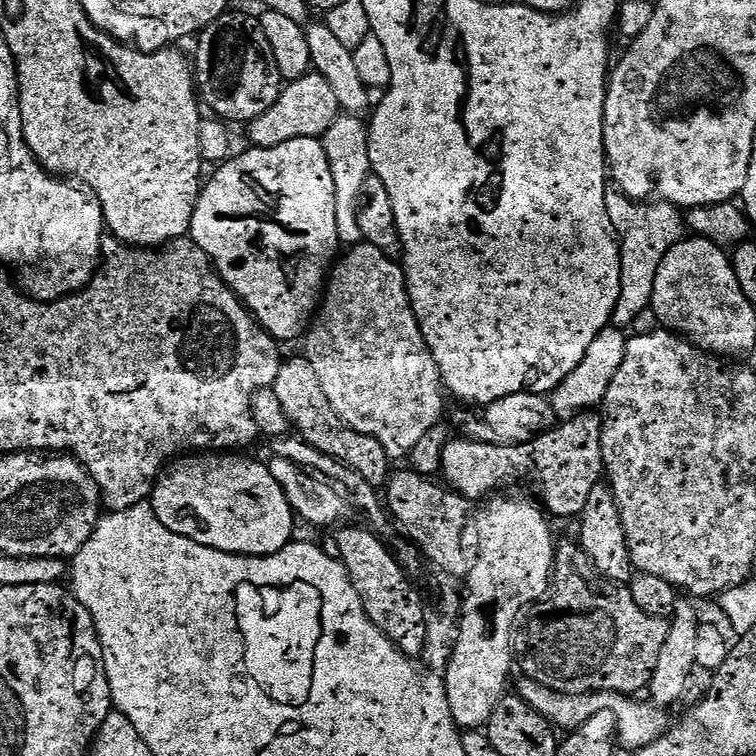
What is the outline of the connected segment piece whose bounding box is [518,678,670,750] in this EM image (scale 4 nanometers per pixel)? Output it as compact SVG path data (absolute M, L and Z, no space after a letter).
M524 678L521 679L518 695L538 714L542 714L553 726L560 730L575 730L581 728L594 714L599 712L609 712L614 714L616 719L616 734L621 745L624 744L629 750L645 748L650 746L662 734L666 734L670 727L669 713L665 709L659 708L657 704L649 702L644 698L633 698L628 694L619 692L587 692L586 694L566 694L565 692L555 692L538 682Z

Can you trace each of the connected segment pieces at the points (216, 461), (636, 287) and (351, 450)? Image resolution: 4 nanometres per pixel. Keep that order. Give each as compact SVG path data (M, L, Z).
M184 454L161 471L150 497L153 510L166 530L182 534L207 548L235 556L269 556L293 543L294 513L282 486L274 482L267 463L244 456L248 454Z
M609 190L606 194L606 214L610 214L610 222L614 222L614 230L620 237L622 270L620 297L612 315L612 324L624 330L642 310L651 308L658 266L662 266L662 258L666 258L668 251L679 240L685 239L685 213L674 204L631 200L622 191Z
M303 355L296 356L293 360L285 359L271 388L278 394L282 410L286 410L289 425L307 444L322 450L322 454L330 454L330 458L334 458L337 464L344 464L350 470L362 474L366 482L377 486L387 485L394 465L382 442L346 427L342 418L334 414L334 406L330 406L330 398L326 398L322 382L318 382L318 373L314 371L314 366L310 366L308 359Z

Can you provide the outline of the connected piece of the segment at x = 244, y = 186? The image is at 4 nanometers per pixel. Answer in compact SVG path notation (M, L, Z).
M294 138L290 142L282 142L282 146L270 146L269 148L249 147L248 152L233 155L215 169L212 177L207 177L206 183L201 187L200 197L194 210L192 230L190 238L208 255L216 273L224 279L225 284L231 288L232 293L244 303L245 308L256 317L264 329L278 342L284 340L299 341L307 333L322 299L322 293L326 287L326 281L330 275L330 269L337 259L341 243L338 236L338 218L335 217L335 186L334 177L331 174L330 162L327 161L324 141L320 138Z

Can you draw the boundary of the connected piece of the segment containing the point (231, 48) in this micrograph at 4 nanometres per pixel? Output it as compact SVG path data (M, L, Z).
M229 10L204 31L199 33L194 56L194 83L198 96L213 117L225 122L232 120L257 120L274 102L278 102L282 81L278 62L274 62L274 50L262 34L262 26L255 15L243 16Z

